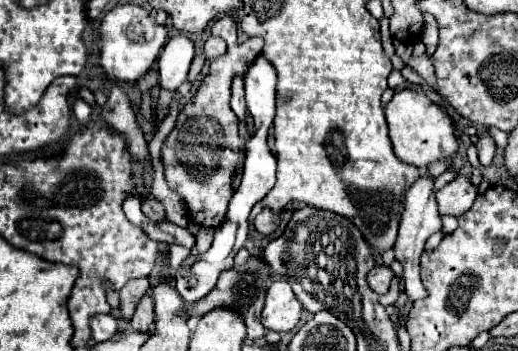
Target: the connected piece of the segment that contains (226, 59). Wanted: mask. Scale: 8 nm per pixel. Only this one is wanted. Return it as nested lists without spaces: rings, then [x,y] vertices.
[[[222,17],[212,25],[212,35],[228,43],[228,51],[210,63],[208,75],[202,79],[196,95],[184,105],[176,119],[176,127],[162,145],[164,175],[170,185],[186,203],[188,215],[200,227],[216,229],[222,225],[228,201],[234,193],[232,175],[240,163],[242,143],[238,137],[238,117],[230,109],[230,85],[236,73],[246,73],[250,63],[262,53],[264,41],[260,37],[238,43],[238,31],[232,17]]]

